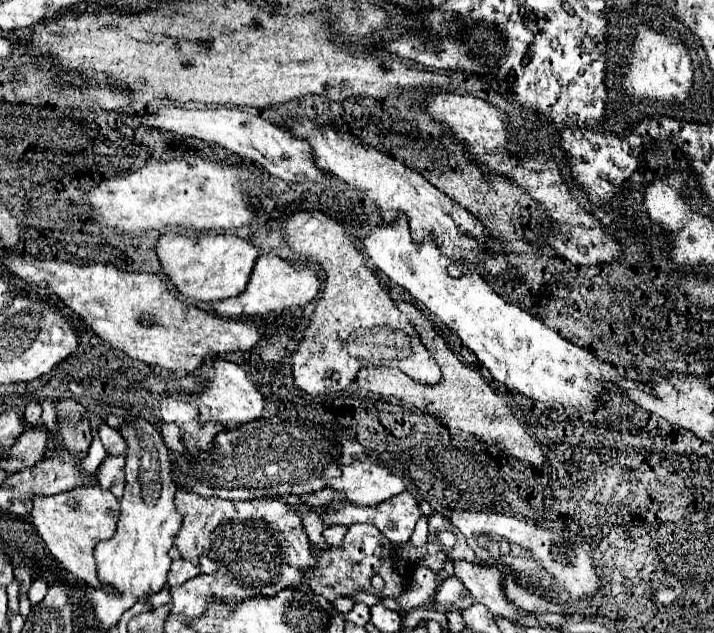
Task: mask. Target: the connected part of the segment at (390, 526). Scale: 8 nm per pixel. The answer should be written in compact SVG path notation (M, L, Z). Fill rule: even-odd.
M403 491L397 497L393 497L391 501L379 503L377 507L359 507L359 505L351 505L349 501L345 501L339 509L329 509L325 513L321 513L321 519L325 525L355 525L355 523L371 523L375 525L393 545L403 545L409 541L409 537L413 535L415 523L419 521L421 511L419 511L419 501L415 499L413 493Z

